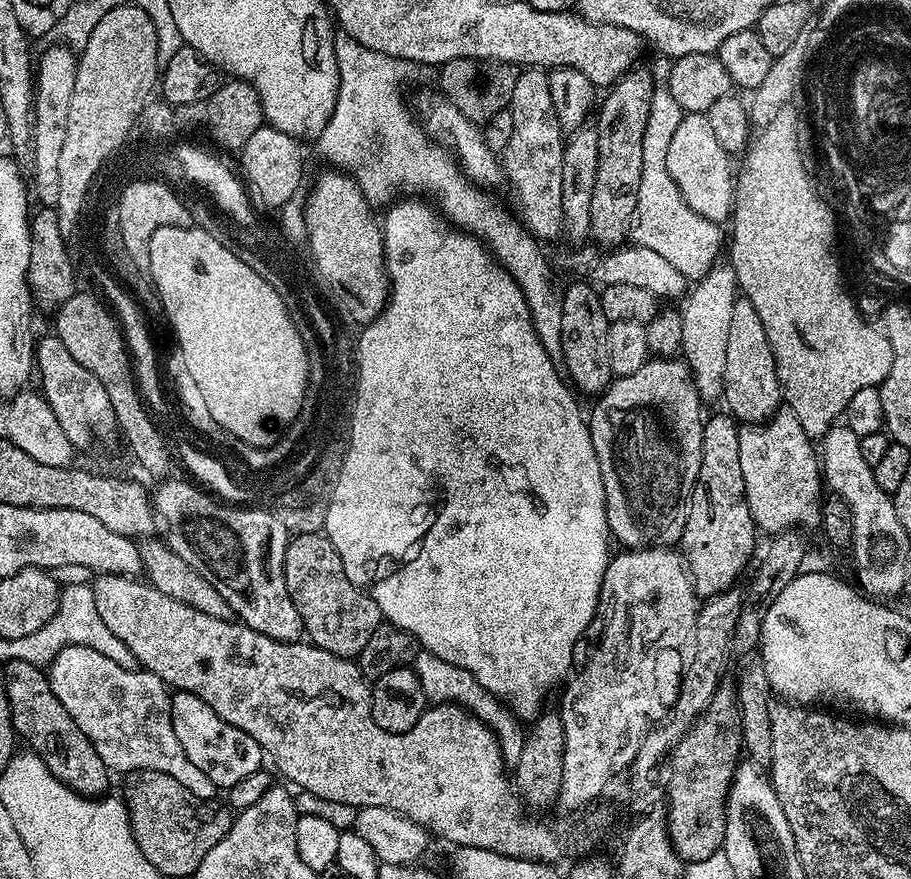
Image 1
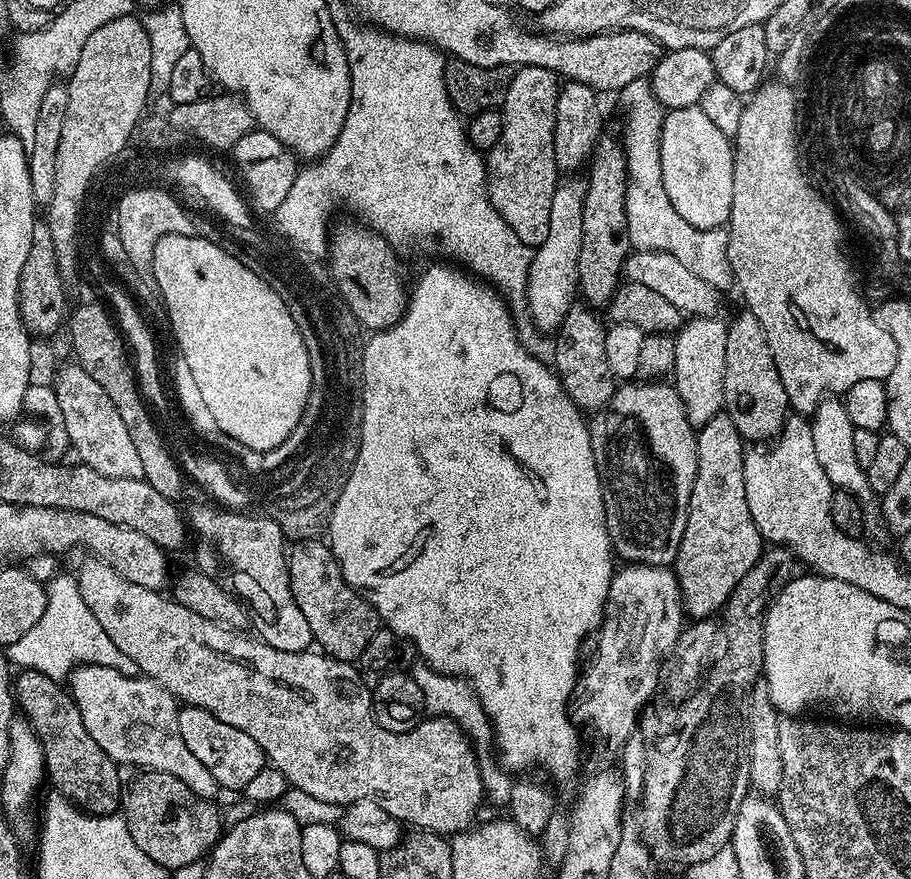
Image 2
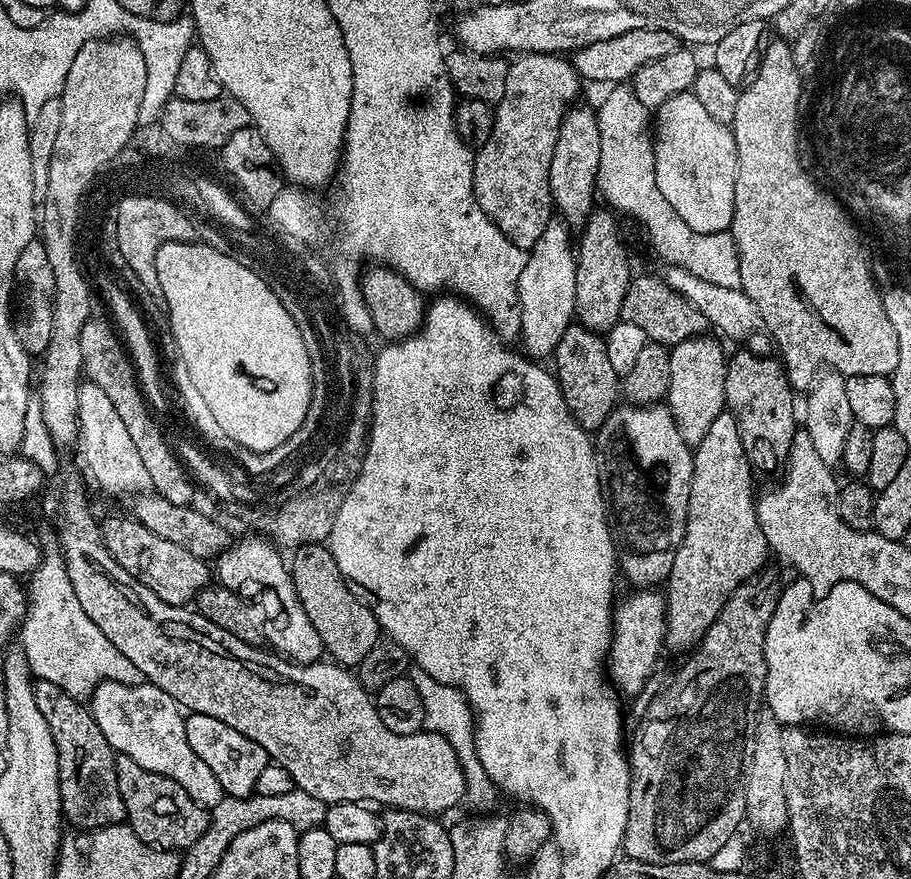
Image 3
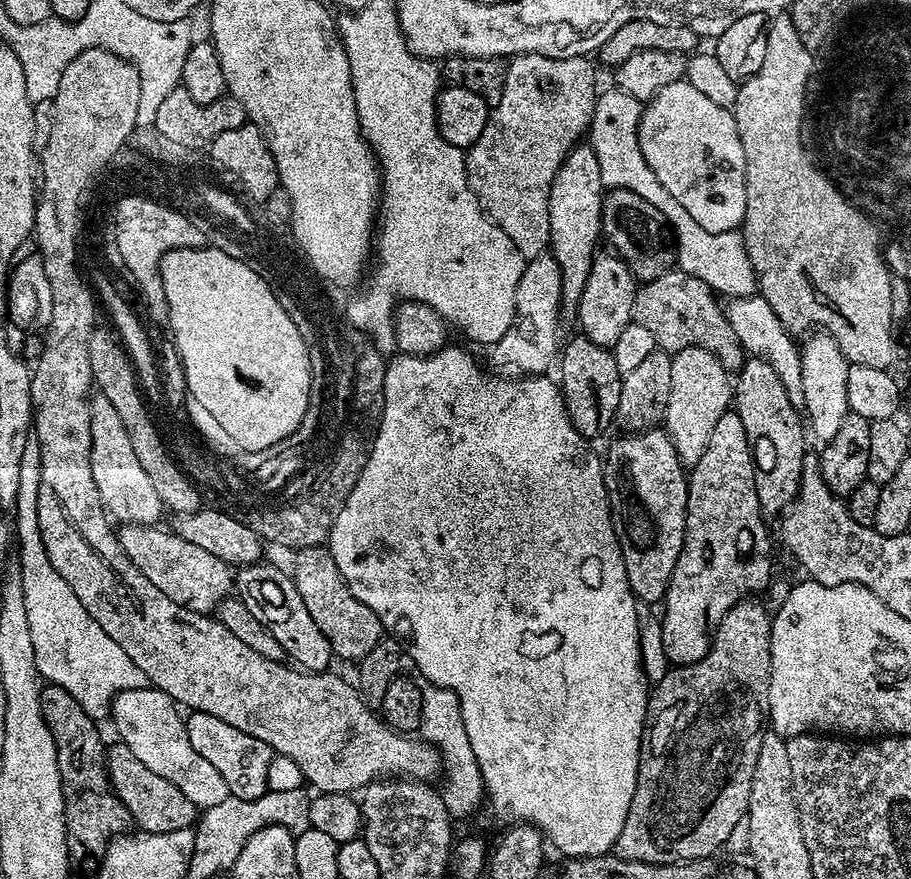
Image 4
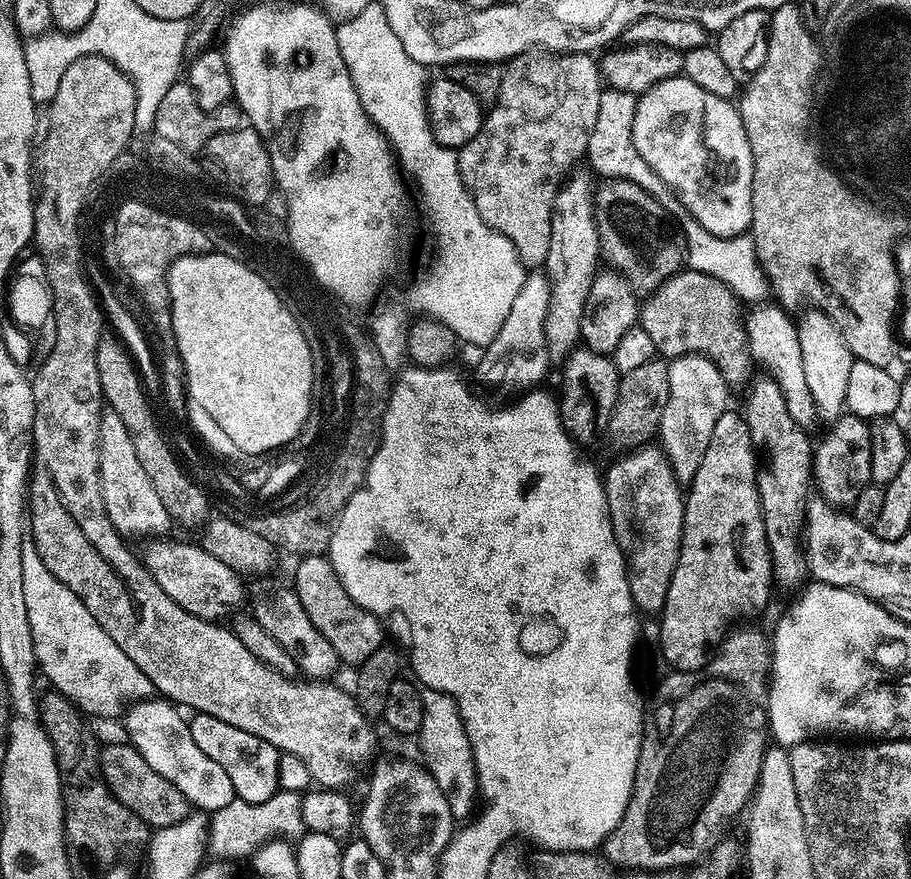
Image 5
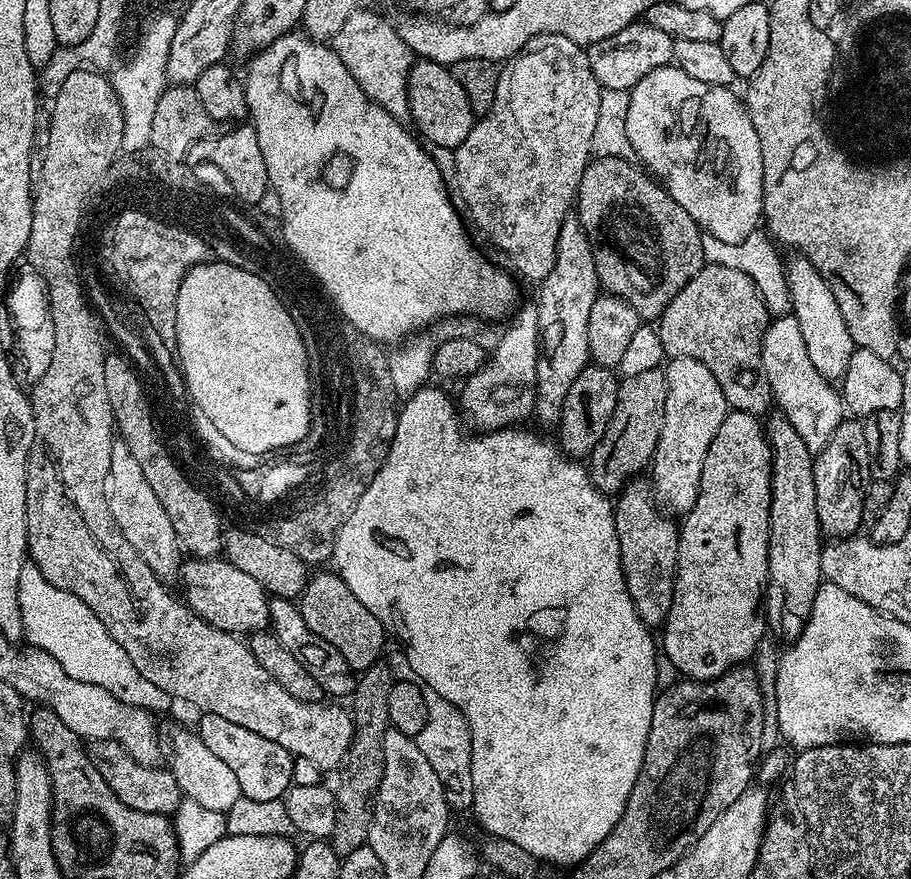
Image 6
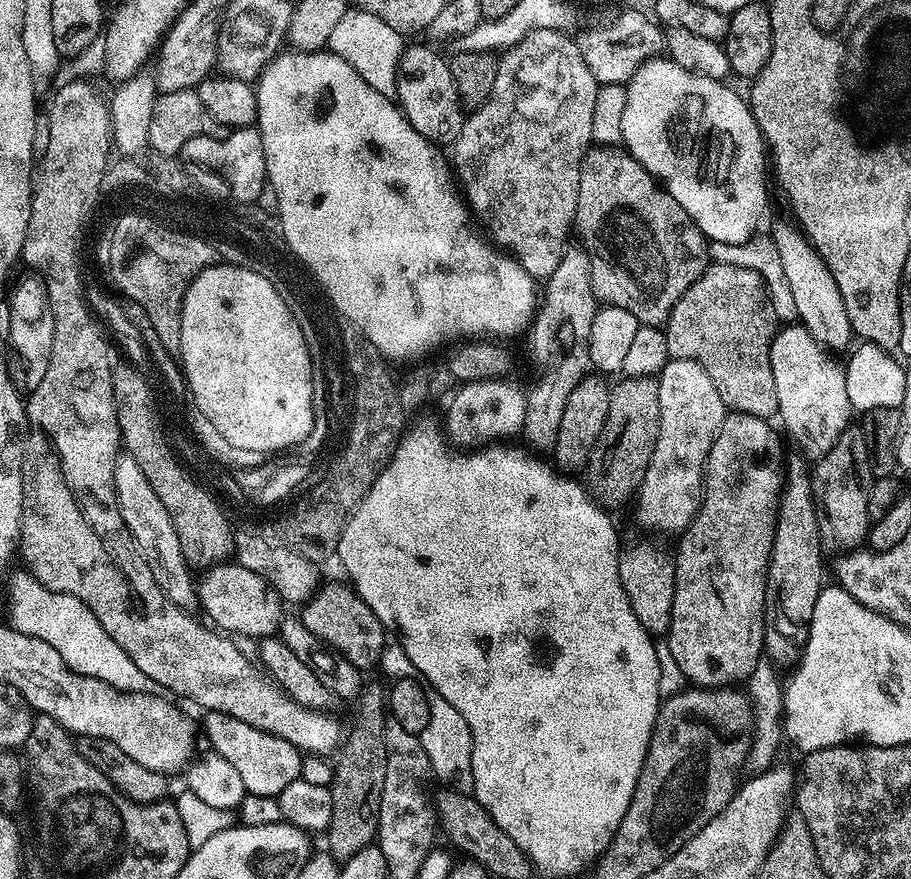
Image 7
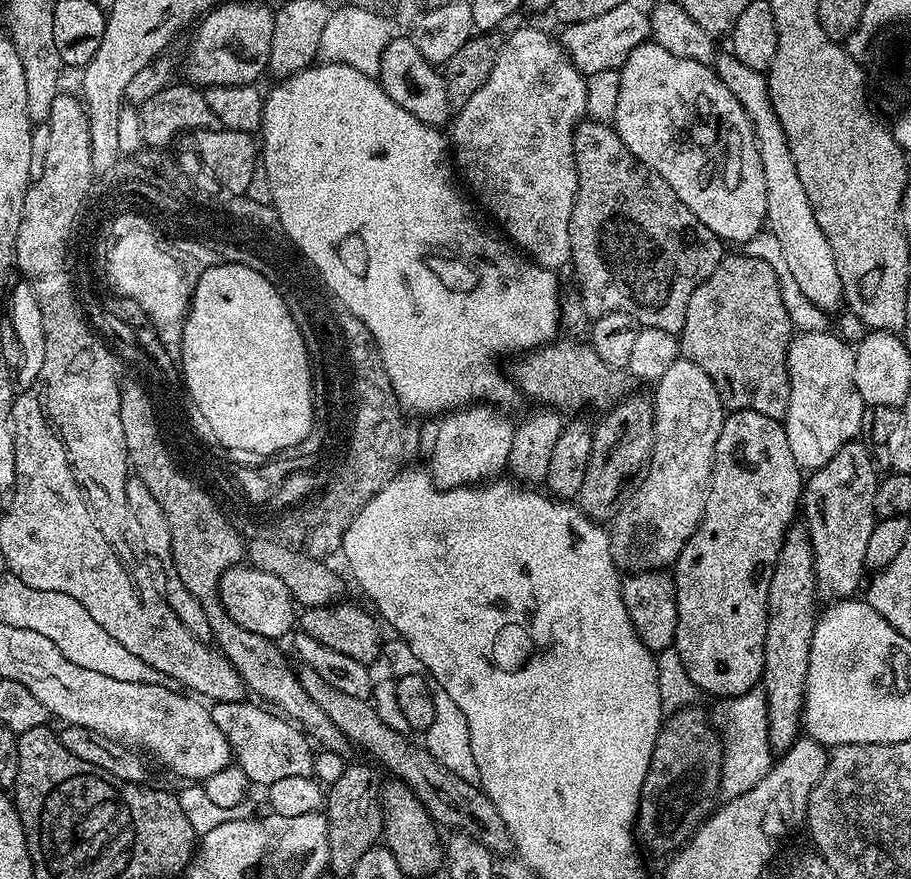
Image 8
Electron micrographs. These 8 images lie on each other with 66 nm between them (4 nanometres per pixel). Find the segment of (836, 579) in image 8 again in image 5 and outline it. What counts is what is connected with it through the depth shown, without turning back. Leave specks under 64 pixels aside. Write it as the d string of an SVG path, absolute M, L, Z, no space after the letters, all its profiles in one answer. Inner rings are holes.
M841 414L831 424L832 429L821 438L820 444L818 440L812 454L814 488L833 508L848 510L872 478L869 421L860 416Z

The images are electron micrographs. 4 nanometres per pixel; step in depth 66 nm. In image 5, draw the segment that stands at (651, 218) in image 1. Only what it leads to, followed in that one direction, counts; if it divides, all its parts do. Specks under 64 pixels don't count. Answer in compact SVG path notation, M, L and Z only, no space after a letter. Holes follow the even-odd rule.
M605 87L601 91L600 101L598 102L598 119L594 122L594 130L590 130L586 164L593 173L602 174L601 177L621 178L642 186L642 190L650 193L664 208L672 210L678 204L675 192L669 188L666 182L662 182L662 178L658 178L658 174L654 174L654 170L650 170L646 158L642 158L642 154L638 154L638 146L634 146L634 110L636 109L637 99L637 93L627 92L626 90ZM685 215L682 234L686 243L686 264L691 271L710 274L727 284L741 301L749 305L760 306L770 296L770 279L760 263L760 255L756 251L756 242L751 235L743 236L715 236L710 230L696 221L695 218Z

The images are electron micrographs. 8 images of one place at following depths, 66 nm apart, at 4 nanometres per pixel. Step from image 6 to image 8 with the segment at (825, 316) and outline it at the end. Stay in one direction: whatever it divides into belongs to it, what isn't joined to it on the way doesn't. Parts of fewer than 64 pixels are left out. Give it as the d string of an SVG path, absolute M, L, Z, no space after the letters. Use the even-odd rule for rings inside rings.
M731 54L717 55L714 71L726 90L738 98L752 123L758 154L762 158L762 175L766 177L766 228L774 234L774 238L778 238L786 262L790 265L790 274L798 282L802 294L806 294L814 306L822 310L841 307L844 291L838 278L838 266L834 262L834 250L830 250L830 242L826 242L826 234L822 234L814 218L810 198L806 198L806 189L798 176L798 166L794 166L790 142L786 140L786 130L782 130L782 122L778 122L778 114L770 102L767 75L746 66Z

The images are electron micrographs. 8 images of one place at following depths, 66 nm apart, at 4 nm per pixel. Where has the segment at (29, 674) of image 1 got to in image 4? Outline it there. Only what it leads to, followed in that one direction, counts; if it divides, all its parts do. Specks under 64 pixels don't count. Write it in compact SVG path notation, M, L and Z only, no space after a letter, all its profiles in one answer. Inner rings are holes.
M45 683L40 690L42 718L50 726L58 754L58 770L64 783L64 817L68 835L84 848L103 853L109 840L125 835L133 827L130 810L118 799L108 783L108 767L104 765L105 741L100 741L97 721L78 706L78 702L62 686Z

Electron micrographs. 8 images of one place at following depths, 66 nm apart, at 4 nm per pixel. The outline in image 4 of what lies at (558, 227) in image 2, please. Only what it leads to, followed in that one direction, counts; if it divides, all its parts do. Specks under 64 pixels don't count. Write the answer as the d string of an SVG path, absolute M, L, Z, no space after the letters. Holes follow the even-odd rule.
M548 254L527 261L520 279L520 292L516 295L517 321L494 345L495 351L504 352L509 366L516 371L513 373L540 374L545 371L548 360L557 359L558 344L556 348L556 332L552 327L556 324L556 308L558 312L561 304L560 271L556 261Z

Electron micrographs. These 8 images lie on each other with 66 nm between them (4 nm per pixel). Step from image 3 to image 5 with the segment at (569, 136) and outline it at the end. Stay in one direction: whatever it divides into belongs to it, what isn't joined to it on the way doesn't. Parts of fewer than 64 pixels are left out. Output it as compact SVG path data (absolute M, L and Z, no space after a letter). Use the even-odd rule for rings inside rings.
M576 170L560 185L552 207L550 222L550 250L542 265L548 278L550 302L546 310L544 337L548 343L549 361L567 361L581 343L580 327L582 314L586 310L586 298L602 264L598 226L594 214L594 179L588 170Z

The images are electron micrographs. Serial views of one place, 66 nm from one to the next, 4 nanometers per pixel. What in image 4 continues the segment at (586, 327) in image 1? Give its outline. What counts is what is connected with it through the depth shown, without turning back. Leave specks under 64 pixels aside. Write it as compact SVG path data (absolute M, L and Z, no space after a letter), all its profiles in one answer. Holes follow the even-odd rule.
M576 334L565 348L563 345L559 364L558 383L564 393L564 408L576 433L585 438L593 438L599 434L600 428L613 427L618 398L622 394L622 374L611 351L590 342L583 334Z

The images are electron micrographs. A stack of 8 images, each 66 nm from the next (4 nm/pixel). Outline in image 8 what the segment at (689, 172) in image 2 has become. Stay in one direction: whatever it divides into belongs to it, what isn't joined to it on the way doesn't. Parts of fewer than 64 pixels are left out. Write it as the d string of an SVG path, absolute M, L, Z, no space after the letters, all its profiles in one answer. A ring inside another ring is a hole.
M645 42L639 44L630 58L619 69L620 89L618 110L614 127L616 133L626 142L630 154L638 158L650 170L657 172L670 185L670 190L690 206L694 218L725 242L733 240L736 246L754 238L765 227L766 177L762 175L762 158L758 154L756 135L746 110L726 90L716 77L715 71L702 62L690 58L678 58L660 44Z

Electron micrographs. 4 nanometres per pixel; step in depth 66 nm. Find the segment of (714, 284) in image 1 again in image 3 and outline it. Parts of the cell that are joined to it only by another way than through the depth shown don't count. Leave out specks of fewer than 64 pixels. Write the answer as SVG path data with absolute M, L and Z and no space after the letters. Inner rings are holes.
M707 335L695 336L693 340L687 340L681 344L671 345L670 348L670 386L666 397L666 407L672 412L674 422L678 426L678 434L690 446L698 445L702 438L706 438L706 430L710 430L710 425L714 423L714 418L725 411L724 391L726 390L726 370L728 369L728 360L724 348L719 344L721 341L708 340Z

